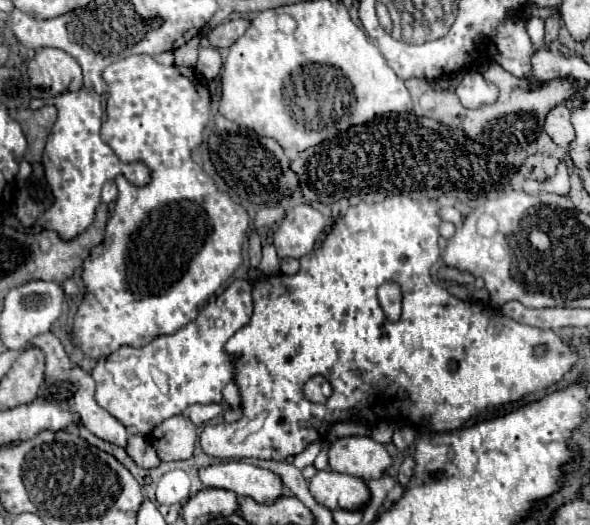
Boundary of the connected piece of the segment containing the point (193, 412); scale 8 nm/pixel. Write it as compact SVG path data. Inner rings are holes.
M215 402L213 404L193 404L193 406L183 410L183 416L187 416L195 426L199 426L199 424L205 424L205 422L213 420L221 412L223 412L223 406L215 404Z

